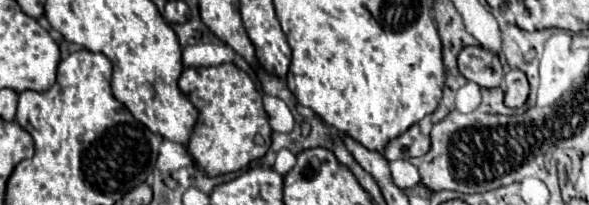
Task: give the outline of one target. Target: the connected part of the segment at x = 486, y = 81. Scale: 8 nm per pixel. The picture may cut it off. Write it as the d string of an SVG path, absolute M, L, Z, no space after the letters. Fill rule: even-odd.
M479 46L461 50L459 70L467 80L477 82L481 88L499 88L503 80L503 68L497 54Z

